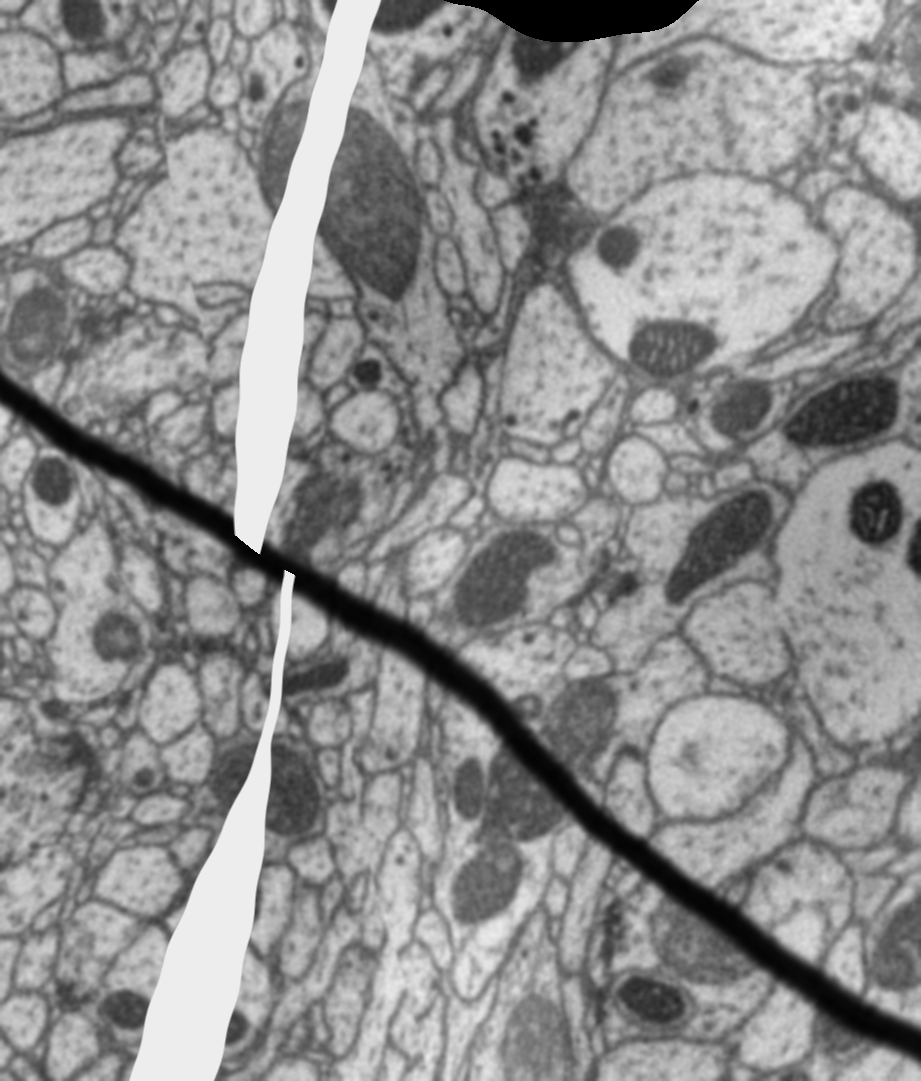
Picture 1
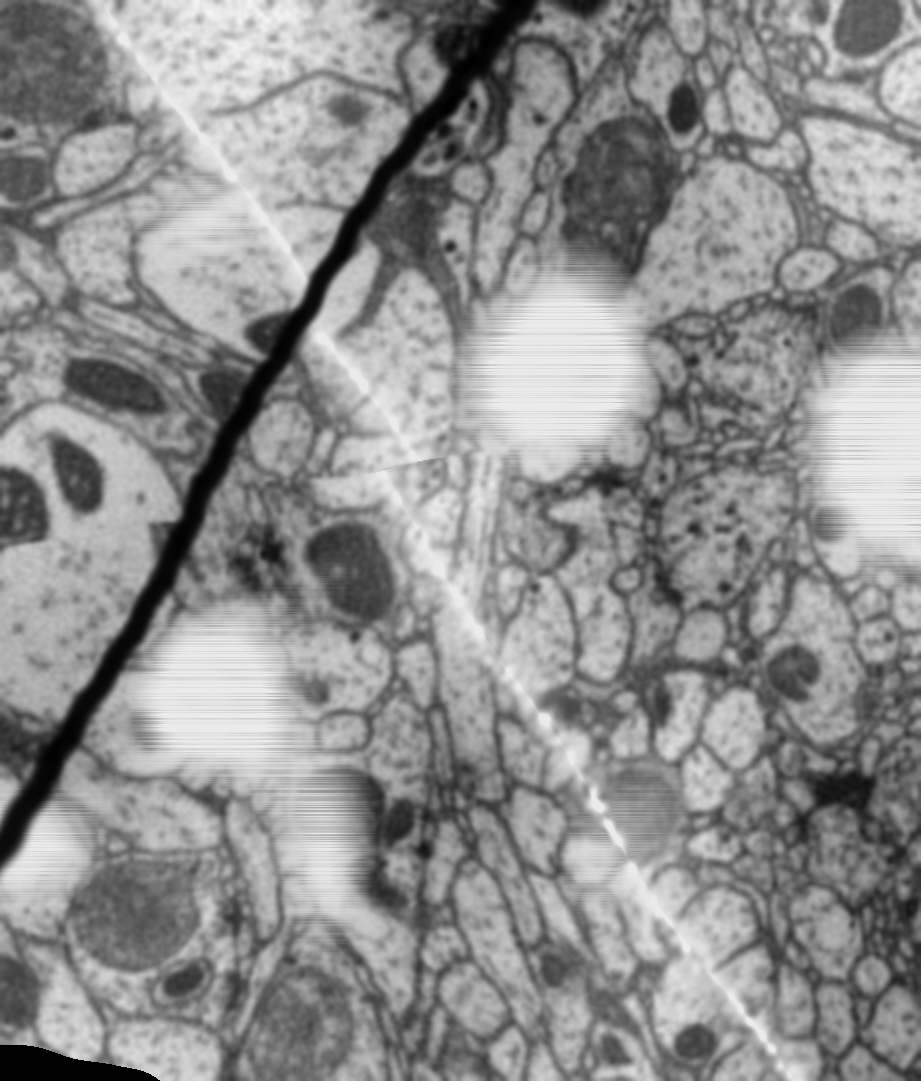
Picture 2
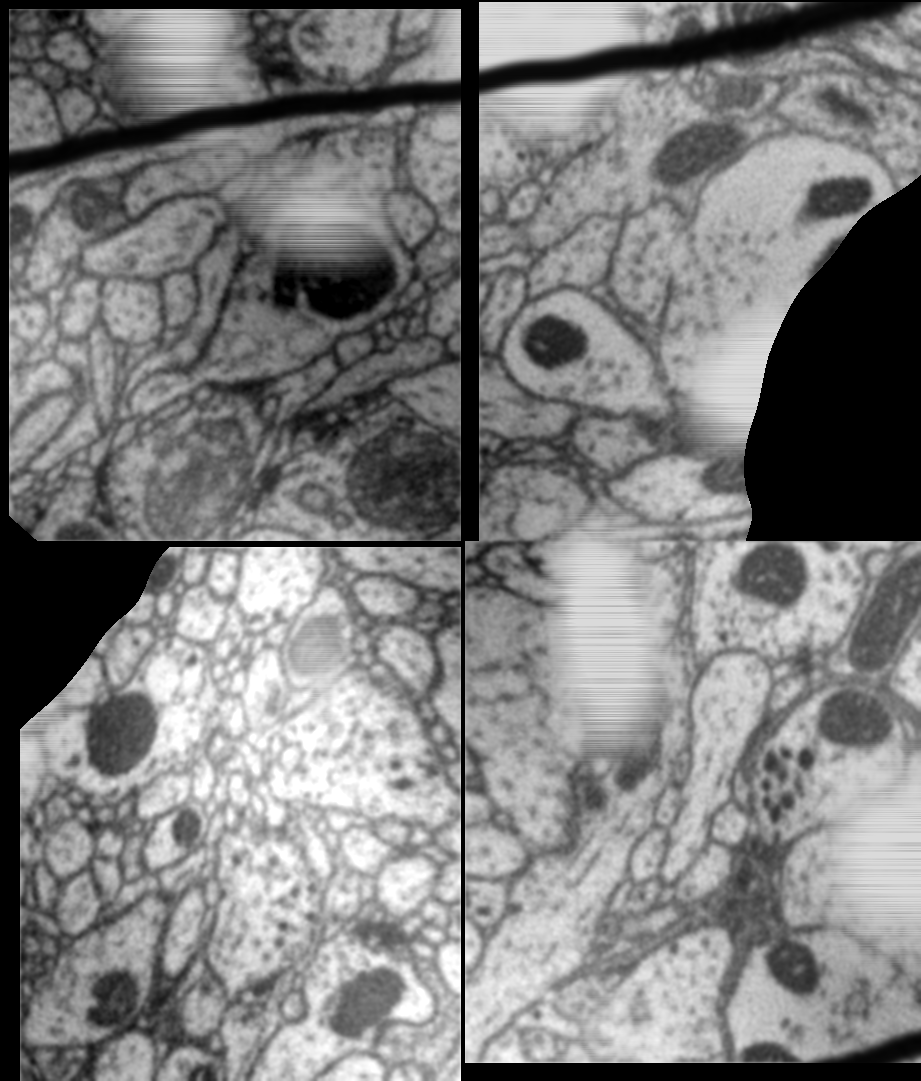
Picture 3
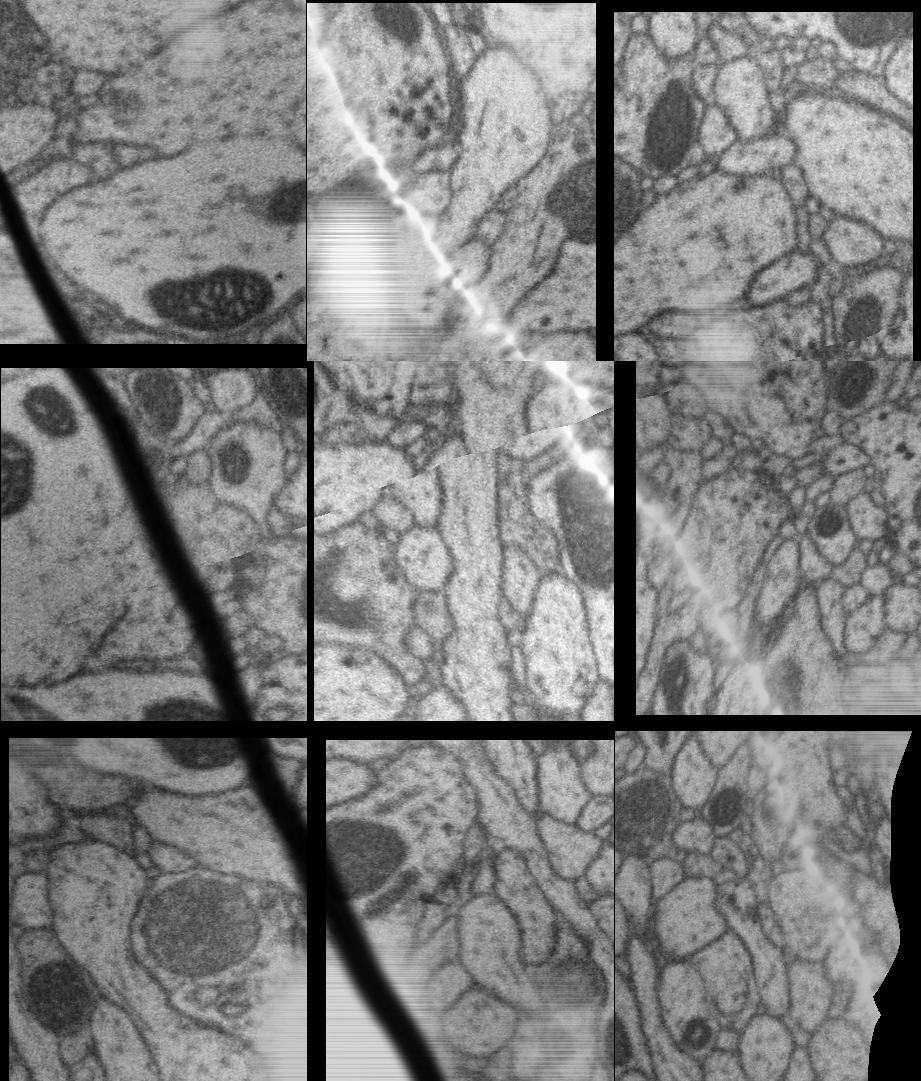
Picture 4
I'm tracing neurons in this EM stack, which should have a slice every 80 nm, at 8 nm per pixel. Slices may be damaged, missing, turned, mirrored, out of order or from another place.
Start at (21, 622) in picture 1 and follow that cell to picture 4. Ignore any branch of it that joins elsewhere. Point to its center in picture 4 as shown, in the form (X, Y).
(864, 626)

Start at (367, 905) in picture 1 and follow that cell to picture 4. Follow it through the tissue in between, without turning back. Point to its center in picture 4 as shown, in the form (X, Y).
(515, 889)

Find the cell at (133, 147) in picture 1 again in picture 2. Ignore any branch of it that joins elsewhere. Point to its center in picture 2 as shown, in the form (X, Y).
(788, 153)

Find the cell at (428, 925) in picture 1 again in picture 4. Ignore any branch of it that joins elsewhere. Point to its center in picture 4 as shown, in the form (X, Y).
(449, 980)

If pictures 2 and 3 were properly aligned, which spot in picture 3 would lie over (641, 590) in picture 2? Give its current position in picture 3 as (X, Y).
(275, 1012)

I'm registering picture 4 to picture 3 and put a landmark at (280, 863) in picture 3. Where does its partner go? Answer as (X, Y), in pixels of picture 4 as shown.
(742, 491)

